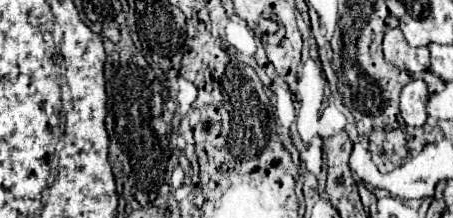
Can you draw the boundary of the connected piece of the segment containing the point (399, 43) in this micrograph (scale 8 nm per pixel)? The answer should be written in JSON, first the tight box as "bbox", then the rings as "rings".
{"bbox":[383,28,429,72],"rings":[[[387,28],[385,30],[383,54],[393,66],[397,66],[401,70],[407,70],[407,72],[429,70],[429,50],[427,50],[427,46],[419,46],[419,48],[409,46],[399,28]]]}

